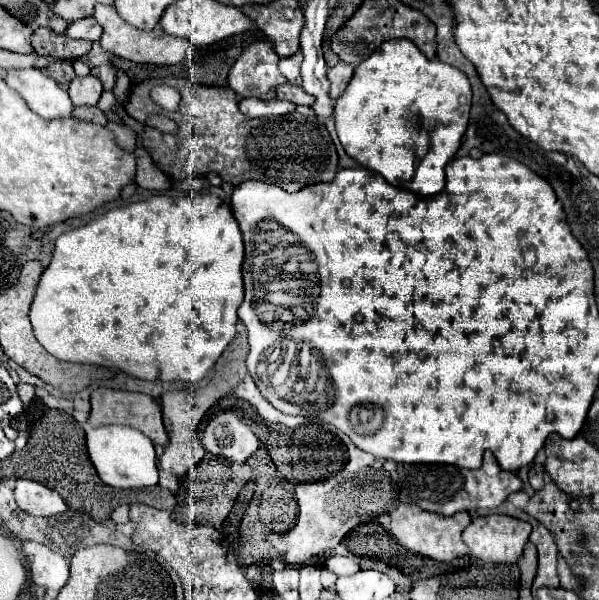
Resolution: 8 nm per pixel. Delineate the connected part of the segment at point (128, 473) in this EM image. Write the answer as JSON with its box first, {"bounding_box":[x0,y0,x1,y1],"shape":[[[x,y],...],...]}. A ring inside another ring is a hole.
{"bounding_box":[84,426,158,490],"shape":[[[84,426],[86,428],[86,446],[90,460],[96,468],[98,478],[114,488],[122,490],[138,490],[146,486],[158,484],[158,466],[156,466],[156,454],[154,444],[148,436],[144,436],[140,430],[130,426]]]}

